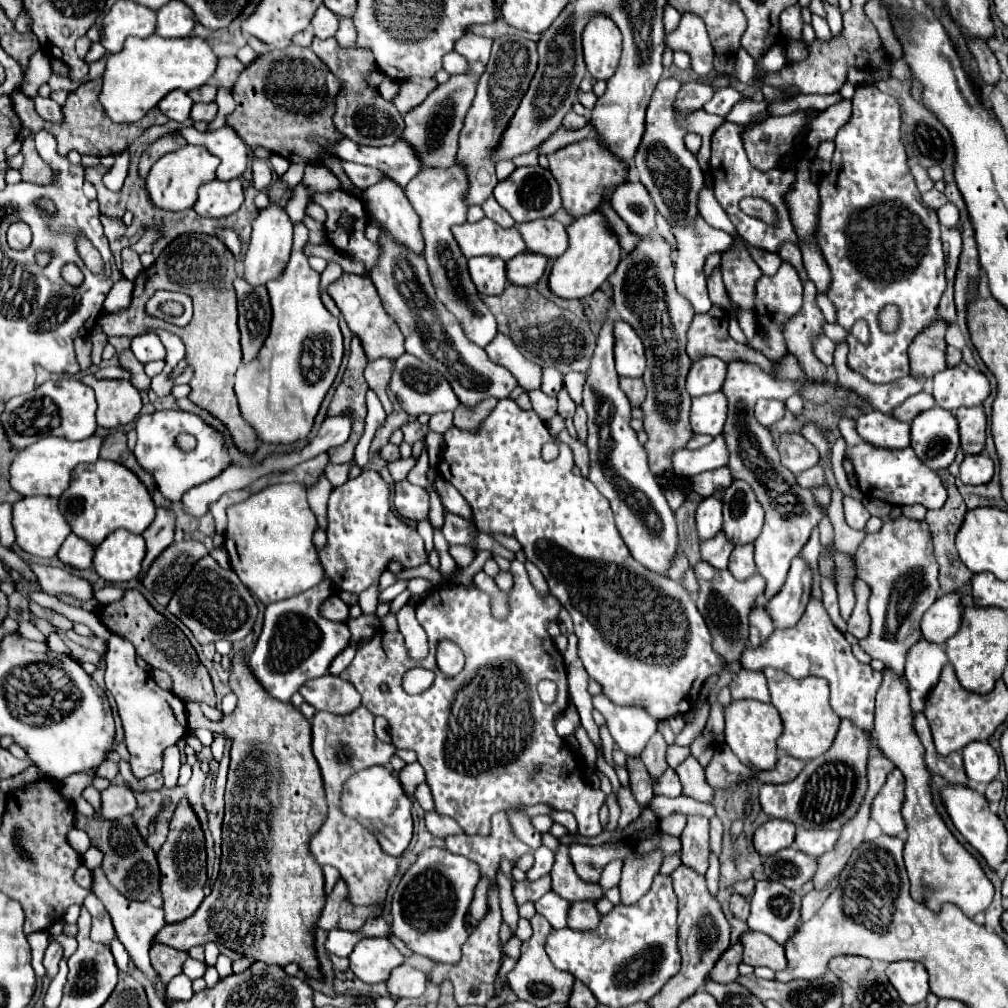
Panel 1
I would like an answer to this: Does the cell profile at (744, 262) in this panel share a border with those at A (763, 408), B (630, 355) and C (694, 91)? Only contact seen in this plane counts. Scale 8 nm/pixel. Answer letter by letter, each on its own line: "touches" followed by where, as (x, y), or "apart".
A: apart
B: apart
C: apart

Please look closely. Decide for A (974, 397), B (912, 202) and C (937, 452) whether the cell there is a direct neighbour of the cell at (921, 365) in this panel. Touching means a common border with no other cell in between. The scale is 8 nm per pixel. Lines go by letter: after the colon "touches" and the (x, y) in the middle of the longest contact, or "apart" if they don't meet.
A: touches (938, 372)
B: touches (912, 341)
C: apart

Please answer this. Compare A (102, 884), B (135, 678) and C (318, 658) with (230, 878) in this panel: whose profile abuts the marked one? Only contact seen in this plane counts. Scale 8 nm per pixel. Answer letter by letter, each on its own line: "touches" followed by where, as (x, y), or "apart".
A: touches (158, 931)
B: touches (186, 716)
C: touches (262, 686)

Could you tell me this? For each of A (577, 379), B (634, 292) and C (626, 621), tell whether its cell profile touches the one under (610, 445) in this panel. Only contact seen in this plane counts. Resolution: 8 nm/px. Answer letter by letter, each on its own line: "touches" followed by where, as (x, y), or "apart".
A: touches (582, 388)
B: touches (647, 461)
C: touches (620, 533)

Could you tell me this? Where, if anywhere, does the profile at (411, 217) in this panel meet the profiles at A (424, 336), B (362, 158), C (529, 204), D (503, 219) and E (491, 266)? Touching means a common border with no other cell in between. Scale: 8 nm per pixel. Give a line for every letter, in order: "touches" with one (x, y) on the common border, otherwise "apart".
A: touches (402, 245)
B: touches (395, 182)
C: apart
D: apart
E: apart

